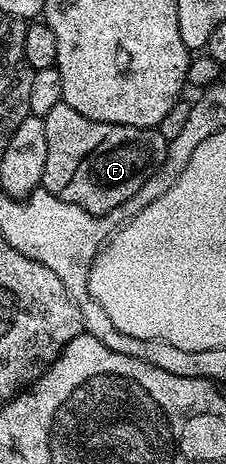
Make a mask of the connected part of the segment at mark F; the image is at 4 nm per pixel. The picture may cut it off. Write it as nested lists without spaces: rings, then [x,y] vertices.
[[[63,103],[52,106],[44,117],[44,138],[48,138],[48,162],[44,162],[41,187],[98,216],[128,202],[160,170],[168,143],[157,128],[96,122]]]

